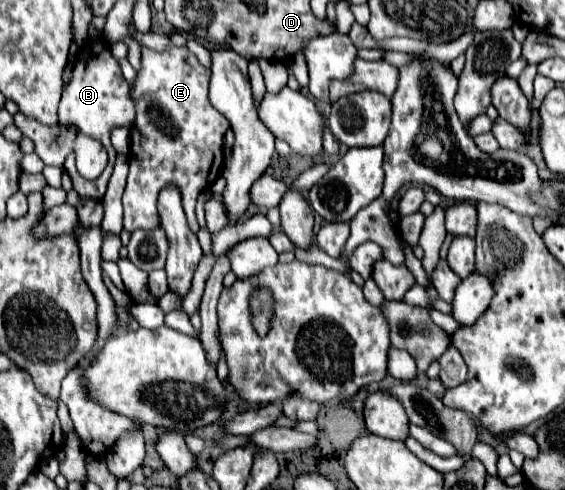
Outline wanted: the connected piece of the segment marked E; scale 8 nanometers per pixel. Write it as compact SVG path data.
M172 46L164 54L150 48L142 48L142 70L138 72L138 82L132 88L132 100L136 106L134 130L138 130L140 142L136 144L136 138L132 138L130 142L130 174L128 174L128 184L122 198L124 228L128 232L134 232L138 228L152 230L160 226L158 210L156 210L156 196L166 184L176 184L180 188L188 224L192 232L198 232L200 226L198 226L196 210L194 210L196 200L220 176L220 166L224 160L222 140L224 140L226 130L230 128L230 122L208 100L208 82L210 82L210 70L204 68L188 48Z

